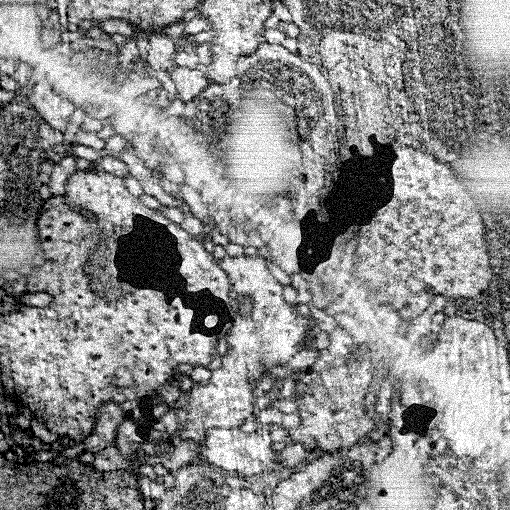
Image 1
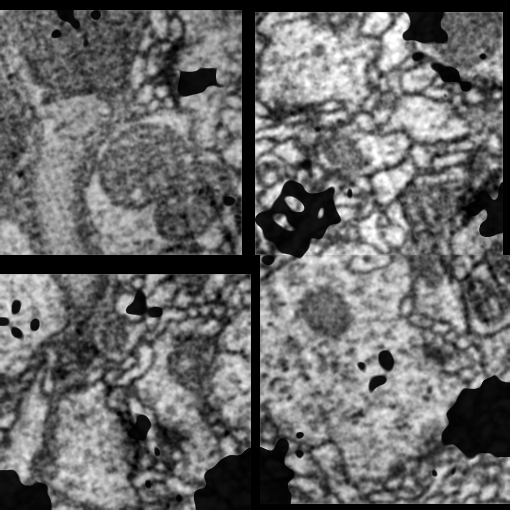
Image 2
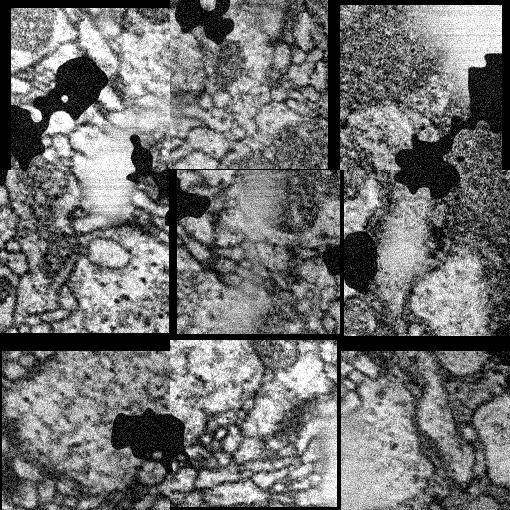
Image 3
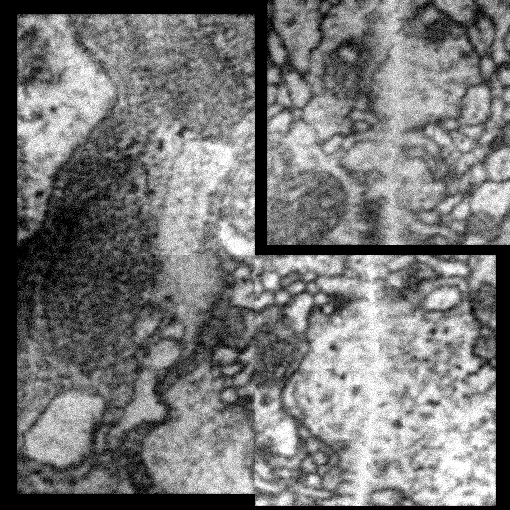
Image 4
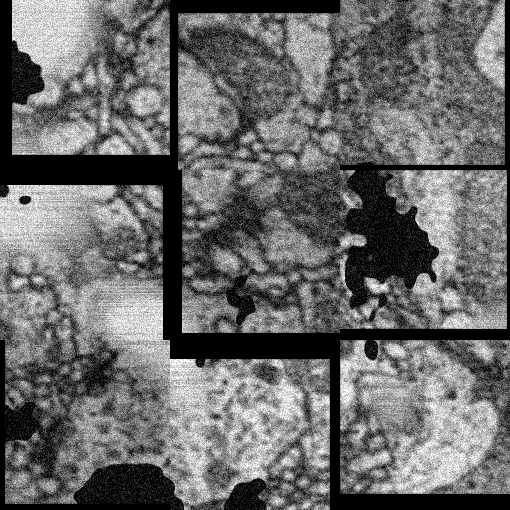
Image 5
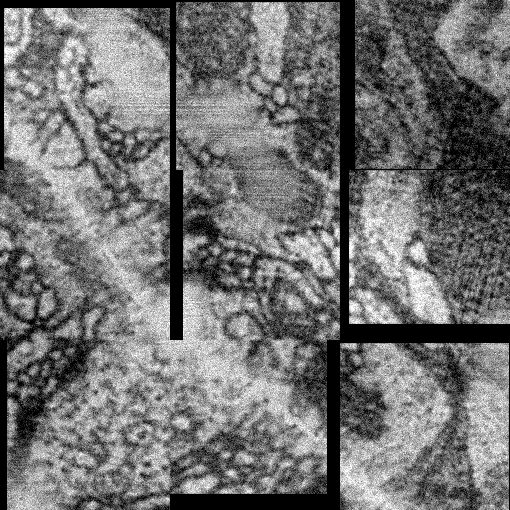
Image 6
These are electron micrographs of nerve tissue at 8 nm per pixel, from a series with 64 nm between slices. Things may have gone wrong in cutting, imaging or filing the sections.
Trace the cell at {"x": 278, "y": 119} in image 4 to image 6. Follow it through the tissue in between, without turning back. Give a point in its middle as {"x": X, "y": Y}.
{"x": 285, "y": 115}

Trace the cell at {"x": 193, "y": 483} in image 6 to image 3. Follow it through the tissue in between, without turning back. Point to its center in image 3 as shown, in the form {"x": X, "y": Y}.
{"x": 185, "y": 480}

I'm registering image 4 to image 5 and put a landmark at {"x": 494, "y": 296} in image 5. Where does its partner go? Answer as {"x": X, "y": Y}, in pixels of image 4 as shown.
{"x": 132, "y": 316}

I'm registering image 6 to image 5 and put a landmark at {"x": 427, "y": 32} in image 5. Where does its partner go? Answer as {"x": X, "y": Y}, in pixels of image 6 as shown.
{"x": 408, "y": 13}

